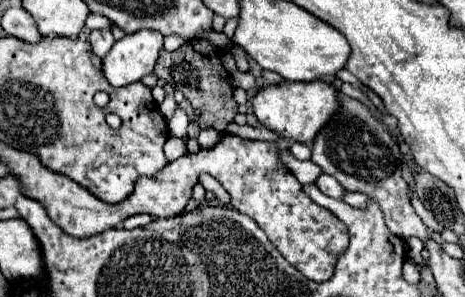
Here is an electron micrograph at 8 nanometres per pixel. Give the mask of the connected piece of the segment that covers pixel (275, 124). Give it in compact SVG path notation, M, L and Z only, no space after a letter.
M283 81L281 85L263 87L253 99L253 113L267 129L305 145L313 143L321 127L329 123L329 119L337 113L339 107L341 107L339 91L325 81L311 81L311 83Z

